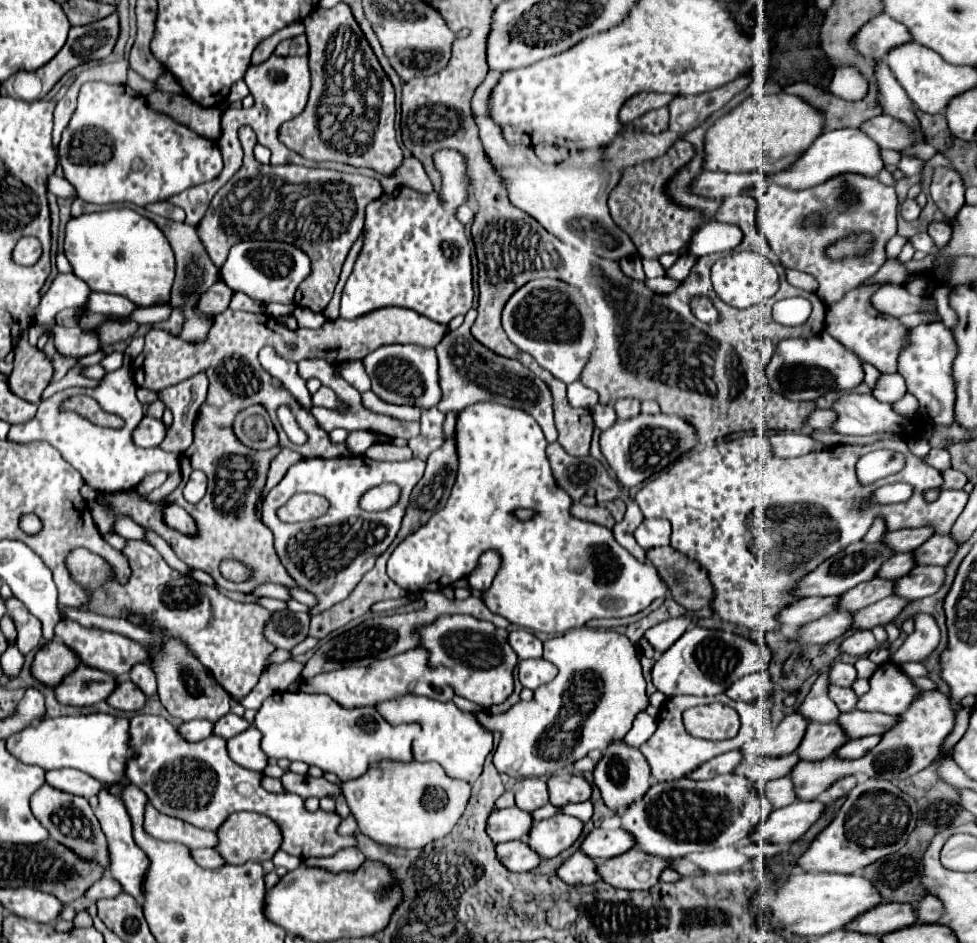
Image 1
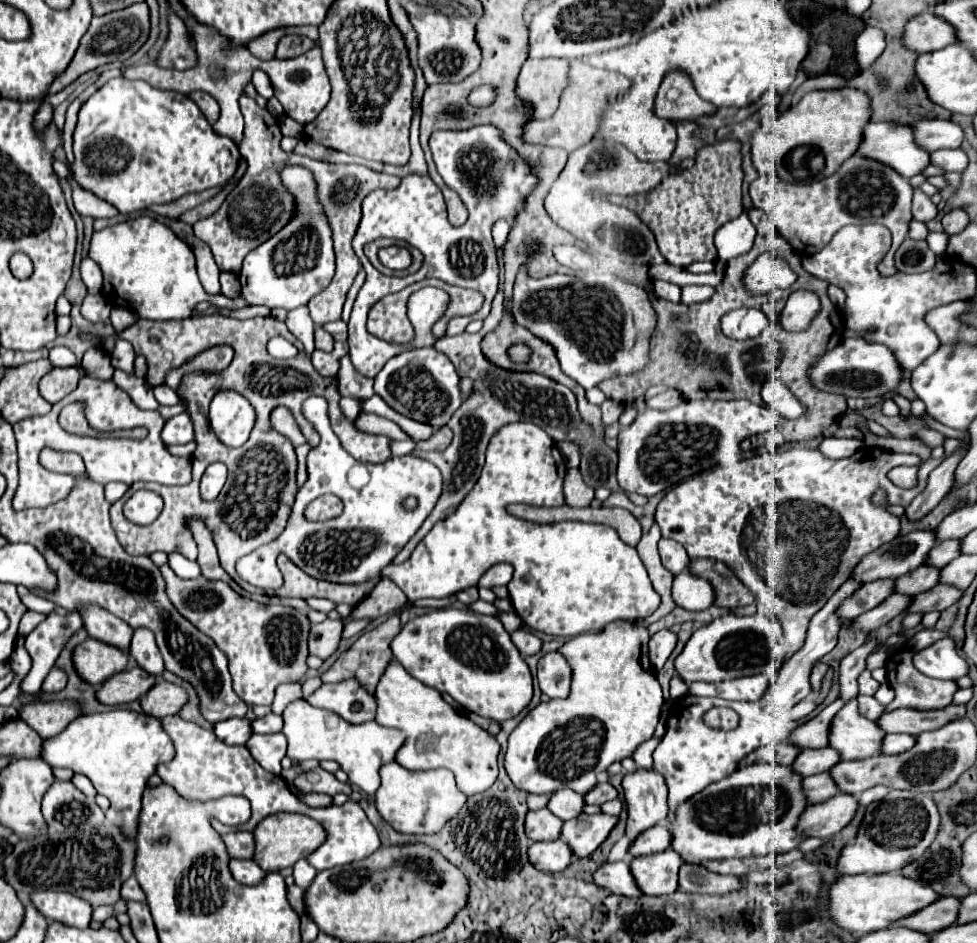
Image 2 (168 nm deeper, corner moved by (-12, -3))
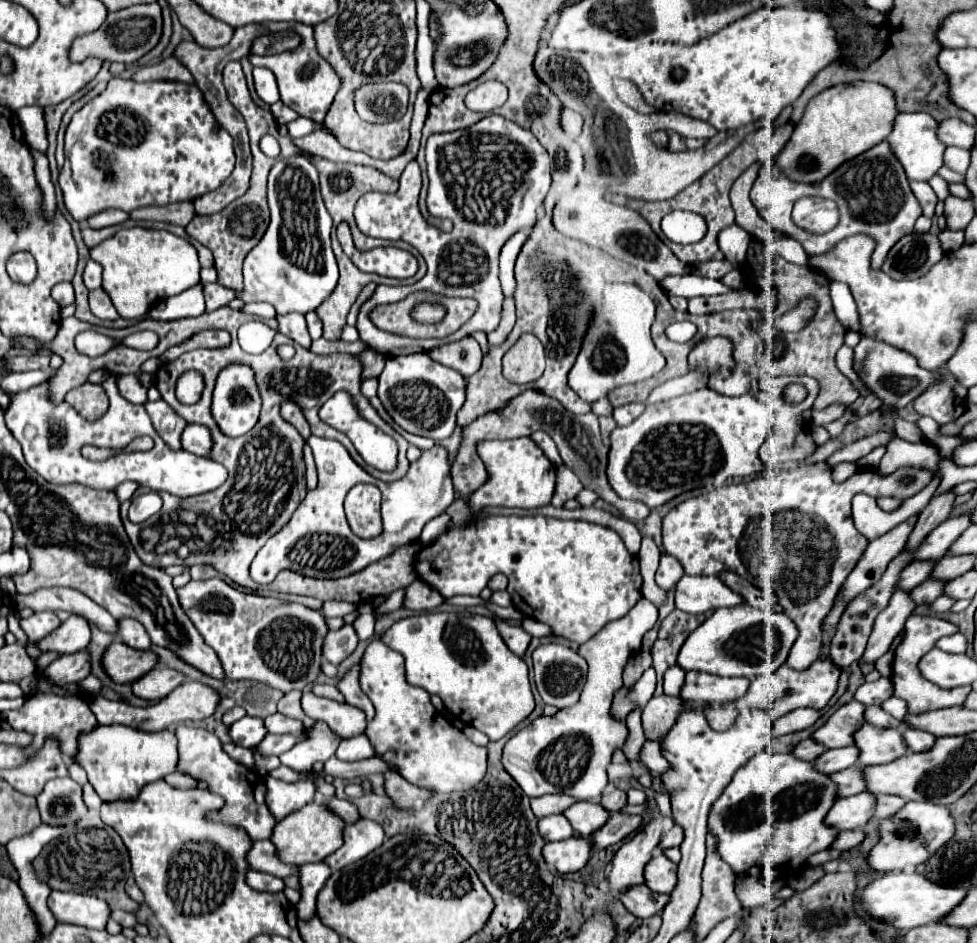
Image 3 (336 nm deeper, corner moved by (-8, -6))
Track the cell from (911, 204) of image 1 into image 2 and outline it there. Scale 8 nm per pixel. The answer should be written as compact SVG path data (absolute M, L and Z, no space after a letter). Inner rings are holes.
M914 189L914 203L912 203L912 215L914 215L914 219L928 223L930 219L936 217L936 213L938 213L938 209L930 201L930 197L924 191Z

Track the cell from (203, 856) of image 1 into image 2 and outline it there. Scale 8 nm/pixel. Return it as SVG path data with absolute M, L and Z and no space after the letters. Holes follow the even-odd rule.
M232 859L230 861L230 871L232 871L234 879L238 883L244 883L244 885L258 885L268 875L254 861L246 861L246 859Z

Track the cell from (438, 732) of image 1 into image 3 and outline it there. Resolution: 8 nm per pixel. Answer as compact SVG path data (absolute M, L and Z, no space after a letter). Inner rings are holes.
M372 640L362 656L360 686L376 708L376 716L368 722L364 734L374 754L384 758L384 762L394 762L400 776L416 786L442 794L468 790L482 782L486 776L488 750L474 744L462 730L438 714L426 690L414 688L404 680L404 662L398 652L386 648L380 640Z

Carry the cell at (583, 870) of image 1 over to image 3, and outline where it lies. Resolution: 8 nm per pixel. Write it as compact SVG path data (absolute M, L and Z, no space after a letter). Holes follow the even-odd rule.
M646 884L630 886L630 890L626 890L626 894L620 894L620 902L638 918L650 918L650 916L662 912L668 898L670 898L668 894L652 892Z

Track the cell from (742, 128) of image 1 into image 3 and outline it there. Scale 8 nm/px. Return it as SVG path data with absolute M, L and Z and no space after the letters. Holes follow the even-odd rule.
M852 82L838 84L816 94L782 152L776 156L776 166L790 178L798 182L820 182L842 162L870 150L880 144L892 130L892 120L896 116L894 94L874 82ZM810 156L816 166L812 170L802 168L802 158Z

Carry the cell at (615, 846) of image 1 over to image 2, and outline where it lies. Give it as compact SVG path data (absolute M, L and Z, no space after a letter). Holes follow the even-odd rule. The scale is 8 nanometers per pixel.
M664 823L654 825L650 831L642 833L630 847L628 853L638 857L638 855L650 855L650 853L660 853L666 851L670 847L672 841L672 833L668 831L668 827Z

